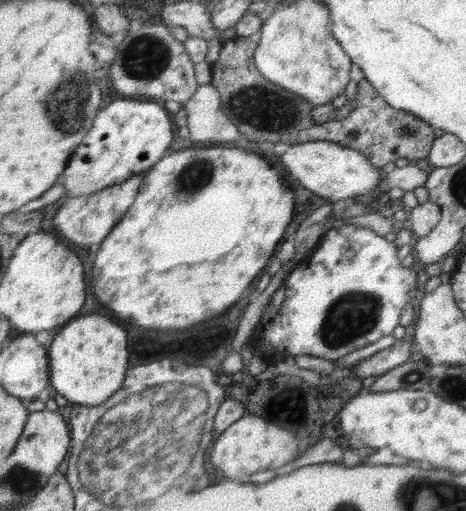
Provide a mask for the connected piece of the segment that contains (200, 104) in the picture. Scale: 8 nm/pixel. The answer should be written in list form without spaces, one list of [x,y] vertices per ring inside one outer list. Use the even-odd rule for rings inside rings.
[[[211,83],[200,85],[183,104],[187,125],[193,141],[225,143],[241,137],[237,127],[220,110],[220,95]]]

